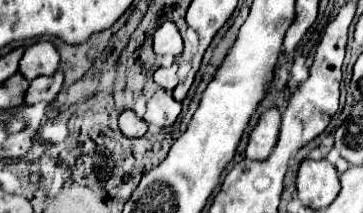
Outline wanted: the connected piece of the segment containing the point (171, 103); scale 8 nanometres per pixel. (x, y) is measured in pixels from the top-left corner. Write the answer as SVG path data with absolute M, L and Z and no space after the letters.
M155 91L155 95L149 99L147 103L147 111L143 115L143 119L149 125L157 125L157 127L169 127L175 123L175 119L181 113L181 103L177 103L173 99L173 95L169 91Z

